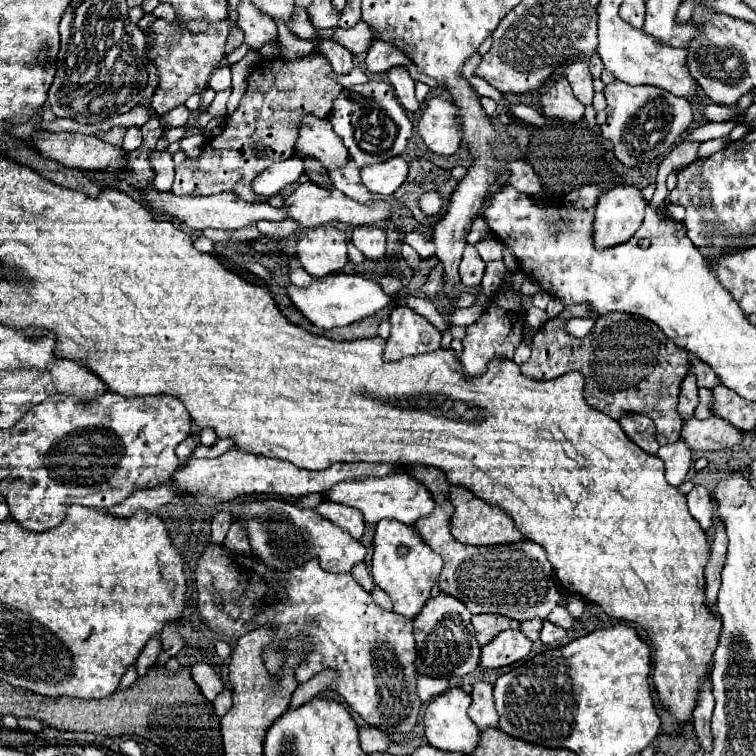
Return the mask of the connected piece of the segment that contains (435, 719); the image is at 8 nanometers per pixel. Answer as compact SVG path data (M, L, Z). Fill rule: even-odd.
M450 688L444 694L436 696L424 712L424 736L426 736L426 740L438 750L462 752L462 754L474 752L474 748L478 746L478 740L480 740L480 730L470 720L468 708L470 708L470 694L466 694L462 688Z

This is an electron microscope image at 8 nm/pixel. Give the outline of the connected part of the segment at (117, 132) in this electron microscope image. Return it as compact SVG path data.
M112 128L112 130L108 130L108 132L102 132L102 134L98 134L98 138L106 140L108 144L114 144L114 146L122 146L124 128Z

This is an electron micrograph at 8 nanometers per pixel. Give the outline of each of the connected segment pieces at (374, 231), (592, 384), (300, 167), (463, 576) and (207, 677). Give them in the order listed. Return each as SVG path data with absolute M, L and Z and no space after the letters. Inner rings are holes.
M372 224L354 226L352 242L368 258L382 258L386 252L386 232Z
M590 304L566 306L556 318L548 320L532 340L532 356L520 366L522 374L536 380L552 380L570 370L580 370L586 376L586 400L592 408L614 420L626 412L646 414L656 424L658 442L662 446L674 444L682 428L676 404L680 382L688 372L688 352L668 340L654 322L624 312L598 316L592 332L582 340L558 338L558 320L584 314L594 314L594 308Z
M292 156L290 160L276 162L268 170L264 170L254 182L252 190L256 190L258 196L274 196L286 186L294 184L298 176L304 172L304 162L300 156Z
M412 464L408 468L408 474L414 476L418 482L422 482L432 492L434 500L438 500L436 512L418 520L416 530L424 538L424 542L444 558L444 568L438 578L442 592L462 600L472 614L492 612L492 614L514 618L518 622L524 622L530 618L544 620L556 604L566 606L576 620L582 616L586 606L584 600L578 594L562 594L556 588L554 568L548 562L542 546L530 540L522 540L508 546L466 546L458 542L450 530L454 506L450 504L450 496L448 496L450 482L446 480L446 474L442 470L426 468L418 464ZM438 492L440 492L440 498L438 498Z
M196 662L196 664L192 664L192 666L190 666L190 674L194 676L194 682L198 684L200 692L202 692L210 702L224 690L220 676L218 676L218 674L214 672L214 668L212 668L210 664L206 664L206 662Z

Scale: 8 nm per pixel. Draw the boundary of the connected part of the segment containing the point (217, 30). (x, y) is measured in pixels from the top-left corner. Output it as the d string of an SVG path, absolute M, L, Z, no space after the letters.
M156 20L150 26L150 34L154 36L154 42L148 50L148 60L158 68L158 88L152 98L152 108L162 116L164 112L186 104L186 100L202 92L208 86L208 80L212 72L216 70L218 62L224 58L224 42L228 36L230 24L228 22L216 22L210 24L206 32L192 34L190 30L178 30L170 26L166 20Z

